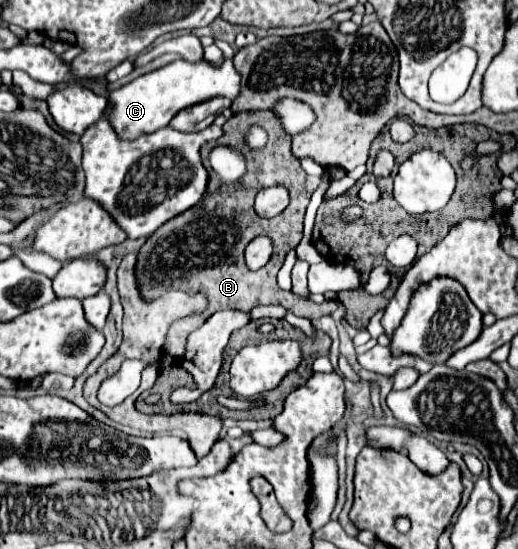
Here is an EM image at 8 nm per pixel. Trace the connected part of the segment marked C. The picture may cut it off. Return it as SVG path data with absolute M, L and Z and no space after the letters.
M175 59L169 65L145 73L135 81L111 91L111 125L119 137L135 139L143 133L167 127L181 109L195 103L203 103L213 97L227 97L233 101L239 95L239 81L241 77L235 71L231 59L223 59L221 65L213 65L205 59L199 59L195 63L187 59Z

